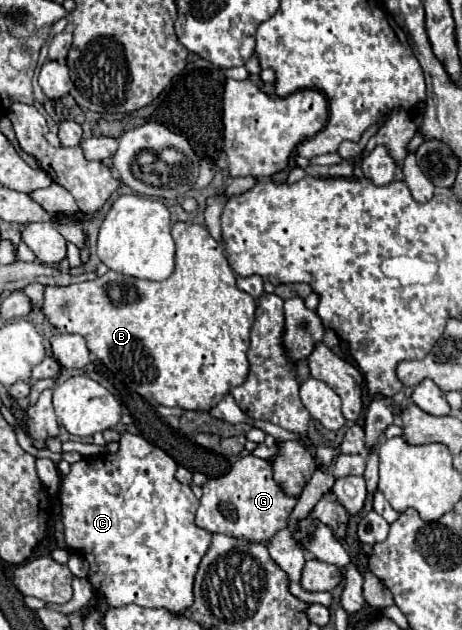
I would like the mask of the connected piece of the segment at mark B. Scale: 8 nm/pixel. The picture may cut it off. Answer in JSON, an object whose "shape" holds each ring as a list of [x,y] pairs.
{"shape":[[[176,223],[172,227],[172,237],[176,243],[176,269],[174,273],[160,283],[154,281],[142,281],[136,277],[128,277],[116,271],[108,271],[102,277],[96,277],[94,281],[86,281],[86,283],[74,283],[68,287],[46,287],[44,289],[44,305],[42,311],[46,315],[46,319],[60,331],[60,333],[78,333],[88,341],[88,349],[112,371],[114,379],[118,379],[124,387],[128,387],[130,391],[136,391],[140,397],[144,397],[152,406],[166,405],[166,407],[180,407],[180,409],[198,409],[198,411],[208,411],[210,407],[214,407],[226,393],[230,393],[232,387],[242,385],[246,381],[248,375],[248,349],[250,349],[250,331],[254,325],[254,313],[256,313],[256,301],[248,295],[242,293],[236,287],[236,277],[232,267],[228,265],[228,259],[224,255],[224,249],[218,241],[212,239],[212,235],[206,231],[206,227],[194,225],[194,223]]]}

